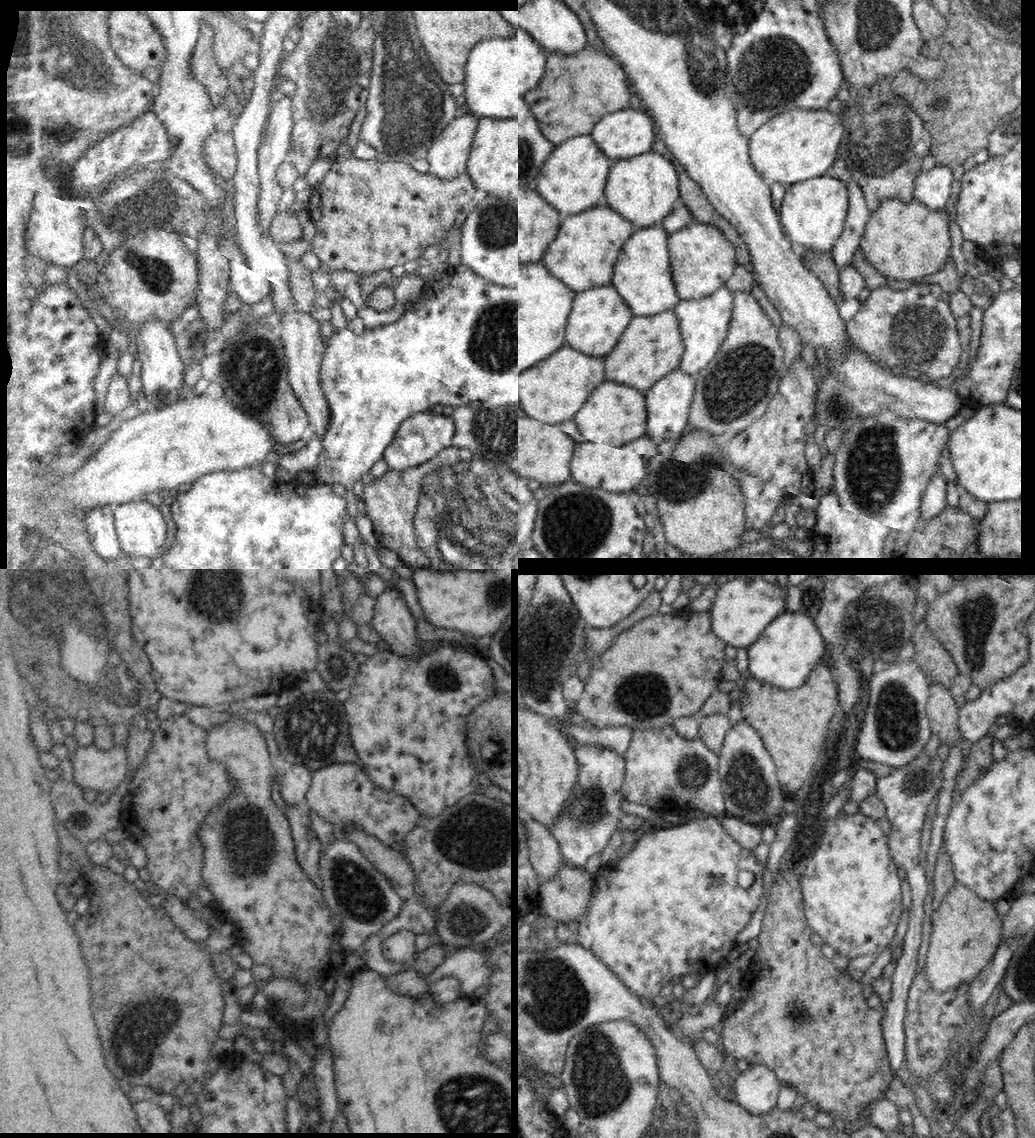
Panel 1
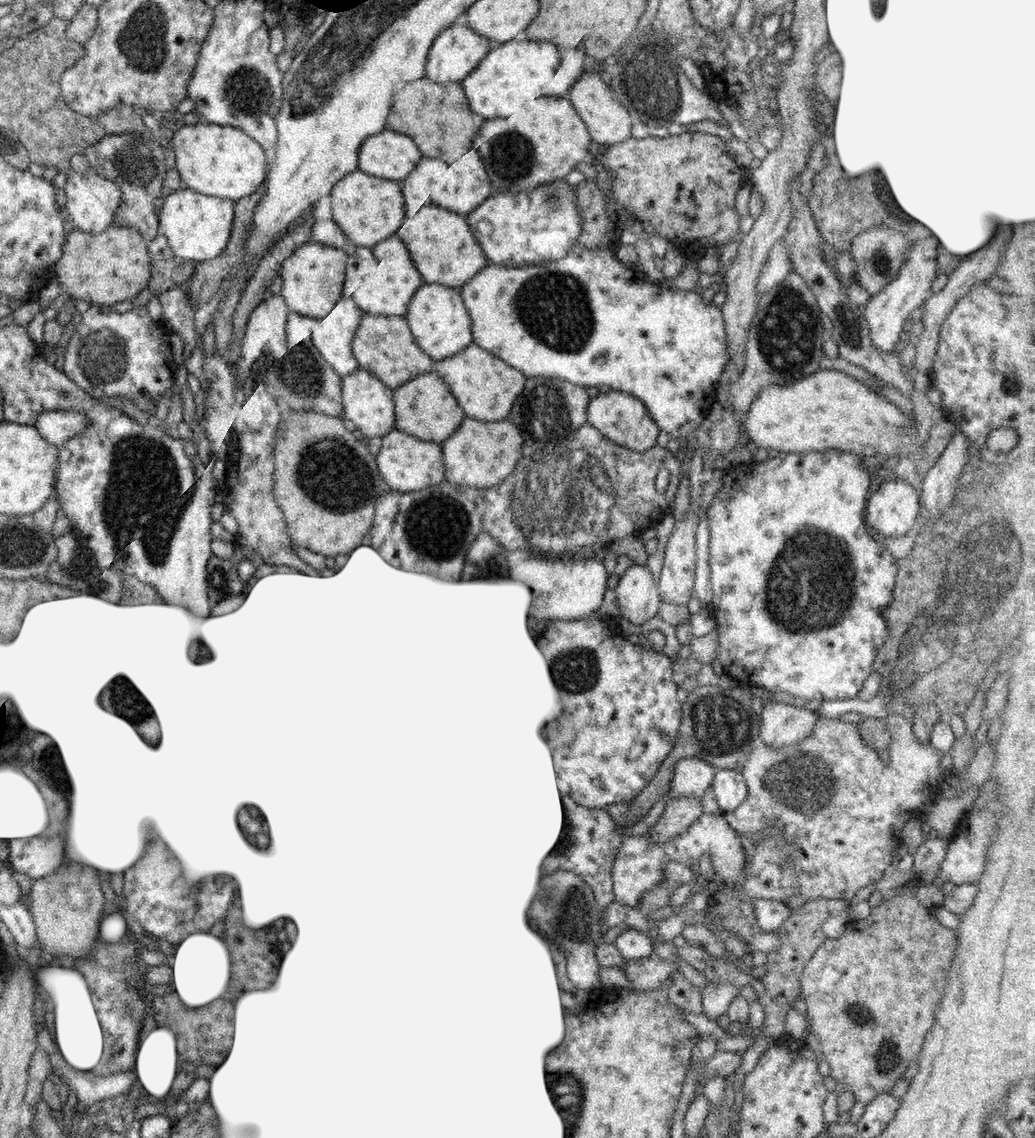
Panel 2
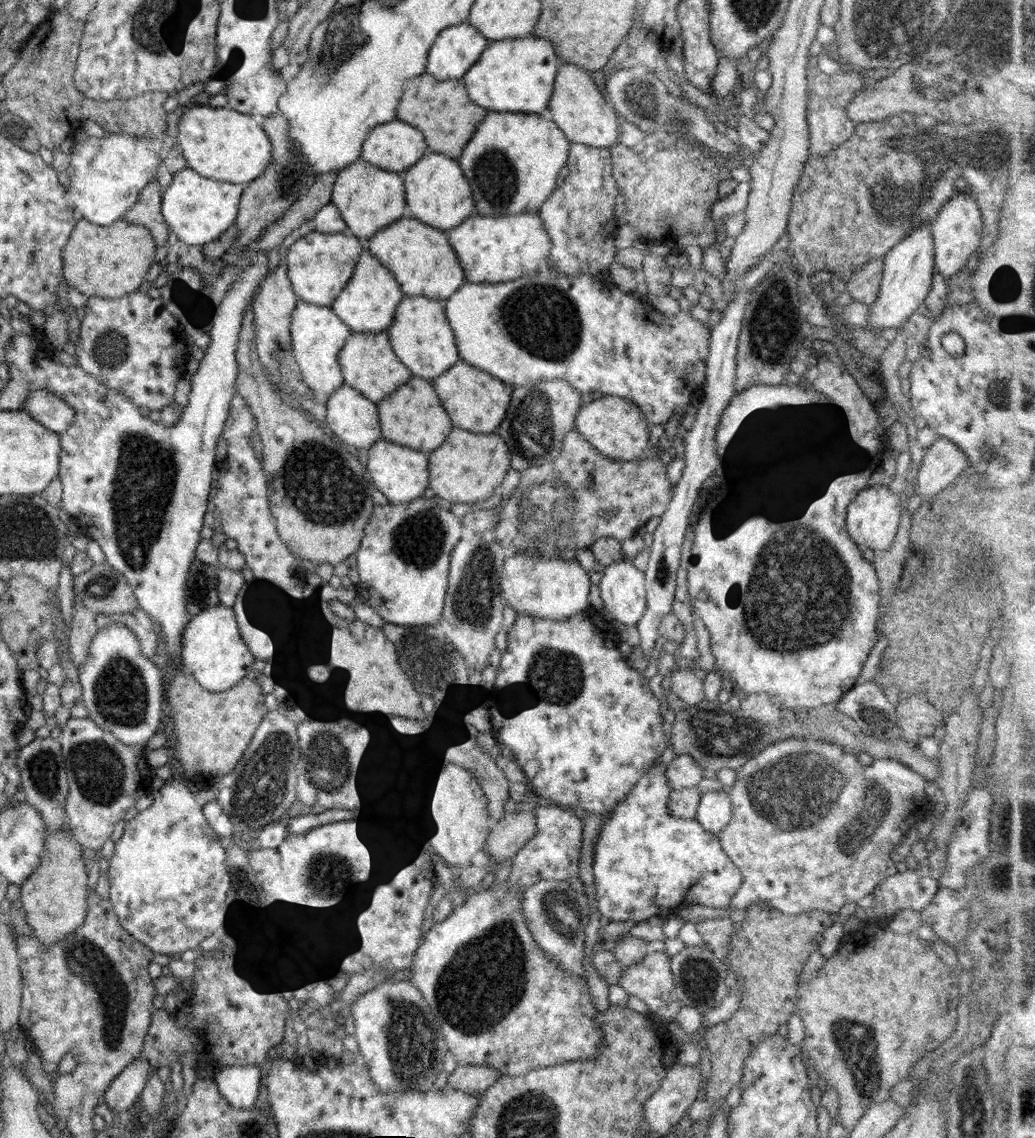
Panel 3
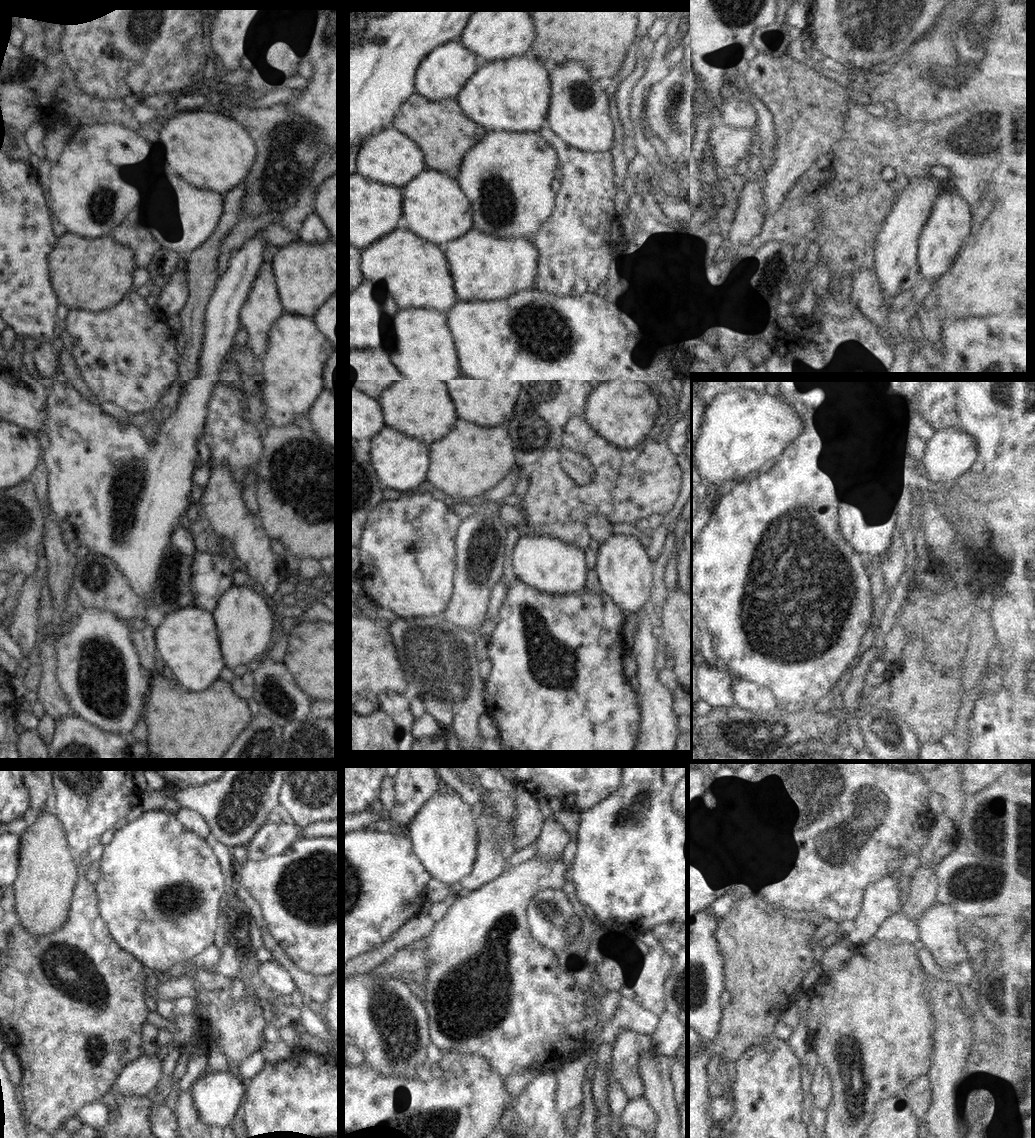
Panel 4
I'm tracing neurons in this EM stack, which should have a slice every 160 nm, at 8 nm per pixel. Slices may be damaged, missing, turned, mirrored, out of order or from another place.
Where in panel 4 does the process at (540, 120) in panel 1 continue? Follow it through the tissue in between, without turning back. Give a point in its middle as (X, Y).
(440, 127)

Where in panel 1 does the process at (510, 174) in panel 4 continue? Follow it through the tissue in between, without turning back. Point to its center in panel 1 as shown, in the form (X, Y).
(516, 159)

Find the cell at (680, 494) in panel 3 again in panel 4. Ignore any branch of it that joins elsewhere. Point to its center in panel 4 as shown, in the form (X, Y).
(634, 866)

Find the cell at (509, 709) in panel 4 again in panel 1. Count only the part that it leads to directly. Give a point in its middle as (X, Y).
(407, 719)

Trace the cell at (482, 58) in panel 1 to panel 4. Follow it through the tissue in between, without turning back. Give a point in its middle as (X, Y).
(512, 95)

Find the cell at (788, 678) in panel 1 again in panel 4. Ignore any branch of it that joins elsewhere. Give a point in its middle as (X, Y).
(188, 643)

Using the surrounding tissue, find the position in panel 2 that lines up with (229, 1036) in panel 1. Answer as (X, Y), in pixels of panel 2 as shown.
(799, 1034)

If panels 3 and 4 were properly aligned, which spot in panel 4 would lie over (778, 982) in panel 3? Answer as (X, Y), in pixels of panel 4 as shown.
(773, 987)

